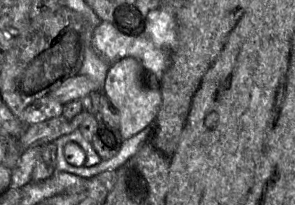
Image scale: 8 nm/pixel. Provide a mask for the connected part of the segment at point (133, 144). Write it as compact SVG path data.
M147 127L134 135L133 137L124 140L121 144L119 152L111 159L102 160L93 167L75 167L66 162L64 158L64 149L57 149L56 168L54 171L67 172L80 177L89 179L95 175L100 174L104 170L116 170L125 164L131 157L133 157L149 135L150 127Z

